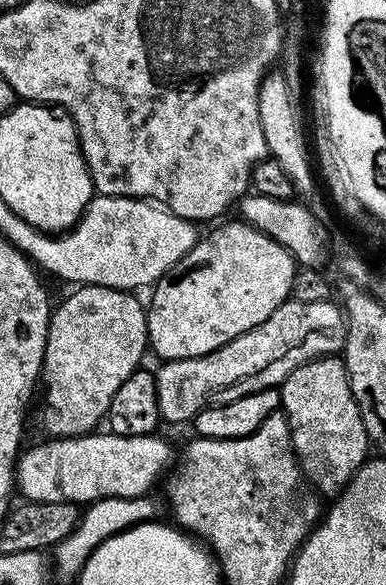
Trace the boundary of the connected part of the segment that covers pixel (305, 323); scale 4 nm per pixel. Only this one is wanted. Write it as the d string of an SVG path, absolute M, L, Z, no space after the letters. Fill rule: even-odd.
M288 299L279 306L279 310L275 310L275 314L271 314L271 318L267 318L267 322L263 322L259 326L255 326L251 330L247 330L243 334L239 334L239 338L235 338L231 342L227 342L223 346L219 346L219 350L211 350L211 354L203 354L195 358L183 358L182 360L166 360L160 365L161 369L156 369L157 377L157 397L159 398L159 414L162 421L167 425L181 424L192 421L193 417L199 414L199 410L210 408L211 406L219 406L227 402L235 402L235 398L243 398L247 394L255 394L264 388L278 387L285 379L290 376L299 366L303 366L312 360L318 360L321 356L337 356L345 347L345 318L340 307L333 305L332 299L320 300L319 302L299 302L295 299Z

